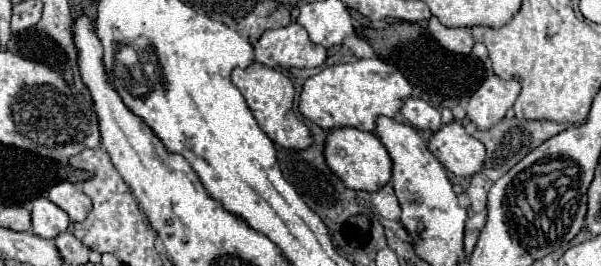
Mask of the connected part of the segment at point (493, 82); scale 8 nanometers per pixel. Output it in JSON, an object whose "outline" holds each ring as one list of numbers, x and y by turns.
{"outline":[[490,75,470,97,470,105,466,109,468,119,476,123,478,129,490,129,506,115,506,111,514,105,518,95,520,95,518,79,506,81,500,79,498,75]]}

